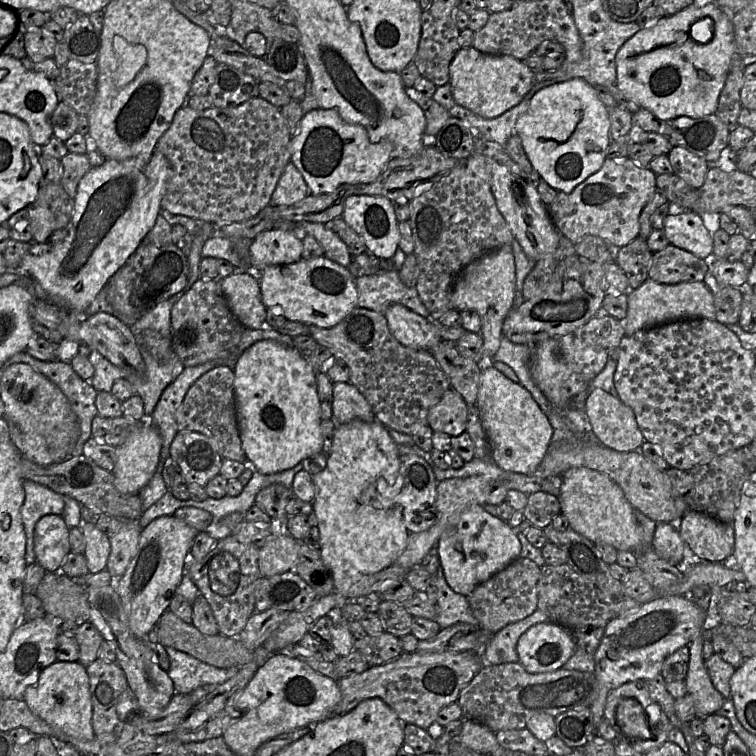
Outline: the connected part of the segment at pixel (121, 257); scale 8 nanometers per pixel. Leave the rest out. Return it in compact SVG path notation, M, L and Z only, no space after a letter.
M156 149L148 162L105 160L102 165L92 167L78 184L65 239L44 253L28 253L17 268L8 272L31 277L46 292L60 299L67 313L86 319L83 317L87 307L153 228L170 178L171 165Z

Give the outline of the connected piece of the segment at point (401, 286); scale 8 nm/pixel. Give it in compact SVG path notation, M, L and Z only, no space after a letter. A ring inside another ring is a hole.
M396 269L361 275L355 281L359 292L359 307L384 313L391 304L401 304L424 318L430 318L416 288L406 286Z

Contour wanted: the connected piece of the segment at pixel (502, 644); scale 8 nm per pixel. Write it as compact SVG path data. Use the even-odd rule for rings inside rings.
M536 610L528 617L508 624L498 633L494 634L483 651L483 663L498 665L503 663L518 662L517 642L520 636L531 626L541 622L552 622L549 617Z

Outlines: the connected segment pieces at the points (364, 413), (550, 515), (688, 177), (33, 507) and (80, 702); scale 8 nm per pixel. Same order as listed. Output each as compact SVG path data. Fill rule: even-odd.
M334 383L332 419L337 425L353 420L375 421L375 415L363 394L351 383Z
M536 492L528 495L523 516L532 526L544 529L550 526L554 517L561 512L558 496L547 492Z
M678 145L674 146L667 156L675 175L694 188L703 185L710 167L707 161Z
M24 480L25 500L21 517L26 535L26 564L37 562L34 552L34 530L38 520L48 514L62 515L65 496L34 481Z
M57 660L49 665L41 672L38 681L27 687L22 700L35 715L65 734L82 740L94 739L89 677L80 662Z

